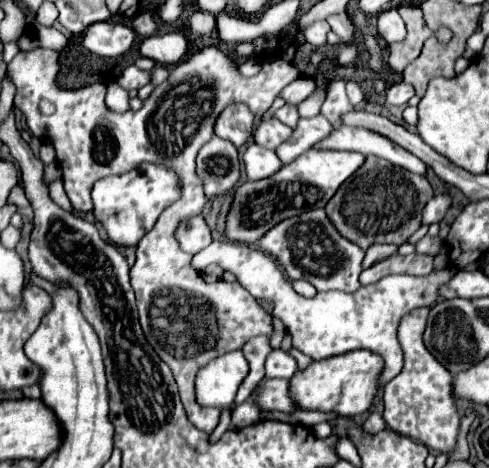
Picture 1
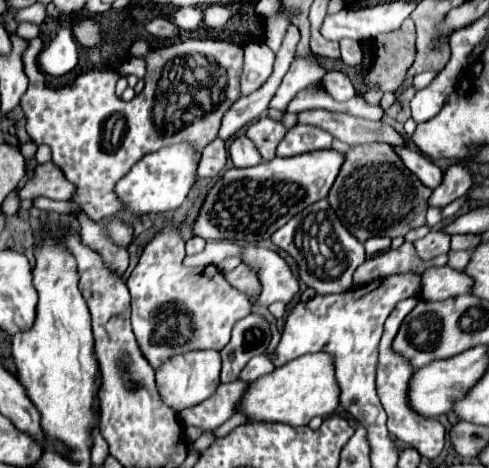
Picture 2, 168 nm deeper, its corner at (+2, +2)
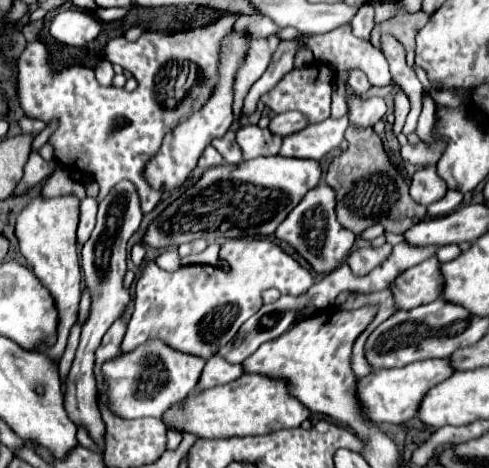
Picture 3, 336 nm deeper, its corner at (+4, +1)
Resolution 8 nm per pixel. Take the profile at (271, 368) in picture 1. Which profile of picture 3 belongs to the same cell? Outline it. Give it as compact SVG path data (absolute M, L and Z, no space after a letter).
M214 355L204 365L198 389L224 385L224 383L230 383L232 379L238 379L240 375L242 375L242 367L240 365L232 365L226 359L222 359L220 355Z

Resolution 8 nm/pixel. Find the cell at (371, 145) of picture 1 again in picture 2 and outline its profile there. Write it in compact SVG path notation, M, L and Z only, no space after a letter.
M398 148L398 156L402 158L402 162L406 162L406 166L420 178L422 184L426 184L428 188L436 188L442 182L442 170L426 156L422 156L416 150L410 148Z

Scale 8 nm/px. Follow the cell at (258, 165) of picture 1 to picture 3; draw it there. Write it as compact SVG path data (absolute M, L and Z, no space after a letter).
M226 131L226 133L224 133L224 137L214 139L214 141L212 141L212 145L214 145L214 147L216 147L216 151L224 157L224 161L226 161L226 163L236 165L236 163L240 163L240 161L242 161L242 151L240 151L240 147L238 147L238 143L236 143L234 131Z

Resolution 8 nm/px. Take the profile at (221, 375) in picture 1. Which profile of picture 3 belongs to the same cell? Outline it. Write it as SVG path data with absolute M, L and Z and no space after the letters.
M148 339L148 343L142 343L140 347L136 347L136 351L122 353L102 365L102 377L108 385L108 409L122 419L160 417L172 403L182 401L190 391L194 391L204 363L204 359L180 353L160 339Z

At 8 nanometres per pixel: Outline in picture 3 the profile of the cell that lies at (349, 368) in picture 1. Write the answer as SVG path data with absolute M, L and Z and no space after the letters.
M242 375L232 383L188 395L188 399L182 399L178 405L174 403L160 417L160 421L178 433L192 433L200 439L228 439L246 435L268 435L280 429L294 429L300 427L300 423L308 417L308 407L304 407L288 393L284 379L270 379L264 375Z

